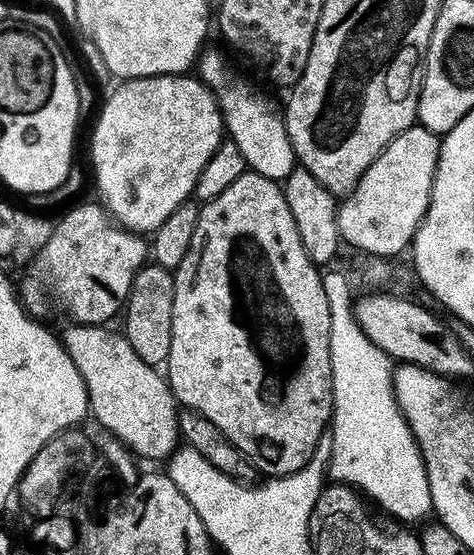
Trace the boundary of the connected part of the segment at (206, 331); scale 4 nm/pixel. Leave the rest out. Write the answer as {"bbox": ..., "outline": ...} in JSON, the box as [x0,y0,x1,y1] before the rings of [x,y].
{"bbox":[164,170,334,477],"outline":[[[247,170],[240,174],[240,178],[236,178],[236,182],[232,182],[232,186],[228,186],[228,190],[224,190],[224,194],[205,201],[199,207],[198,221],[196,222],[191,245],[188,246],[188,252],[184,255],[184,260],[180,262],[178,268],[173,271],[173,274],[174,285],[176,286],[176,298],[172,302],[172,350],[168,354],[164,365],[164,375],[170,385],[170,389],[174,391],[175,400],[178,401],[183,409],[191,412],[199,412],[204,418],[208,418],[208,422],[212,422],[212,426],[220,426],[220,430],[228,438],[228,442],[232,442],[232,446],[236,446],[236,450],[244,453],[249,458],[250,463],[254,465],[255,469],[263,477],[287,476],[296,470],[300,470],[312,458],[312,454],[316,450],[320,438],[327,431],[328,425],[331,423],[334,415],[334,387],[332,386],[332,366],[330,365],[332,318],[330,317],[330,307],[328,306],[328,294],[324,294],[323,273],[320,271],[319,265],[314,264],[312,258],[308,258],[308,250],[304,250],[304,242],[300,242],[300,230],[296,230],[296,222],[292,218],[292,210],[288,210],[288,202],[282,193],[282,184],[279,181],[269,180],[268,177],[262,177],[259,173]]]}

